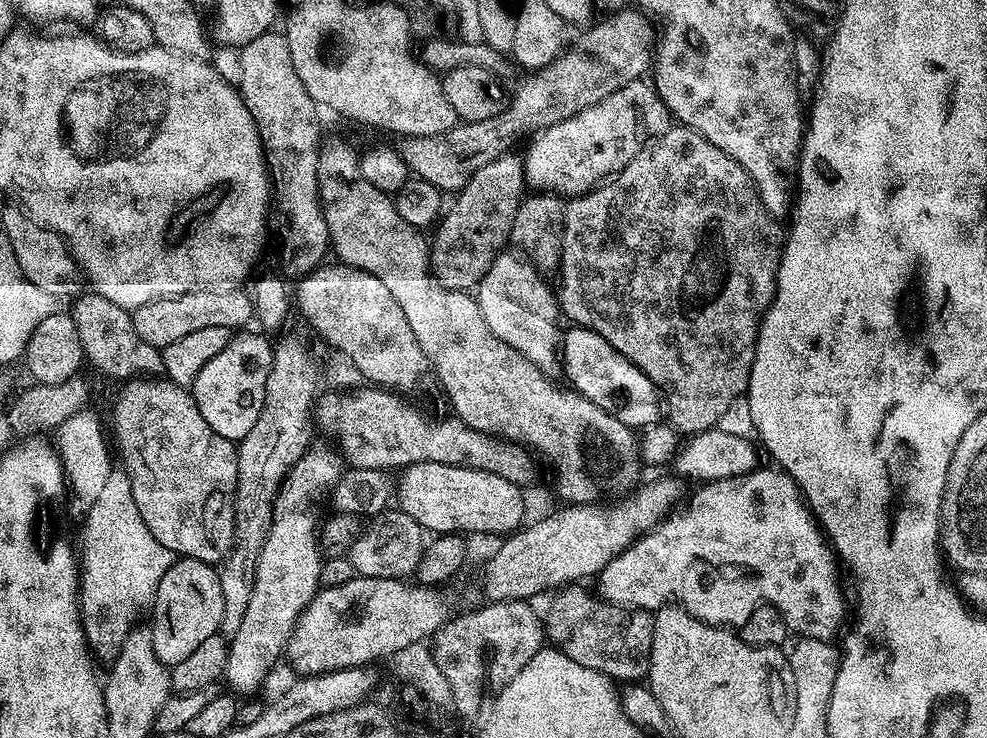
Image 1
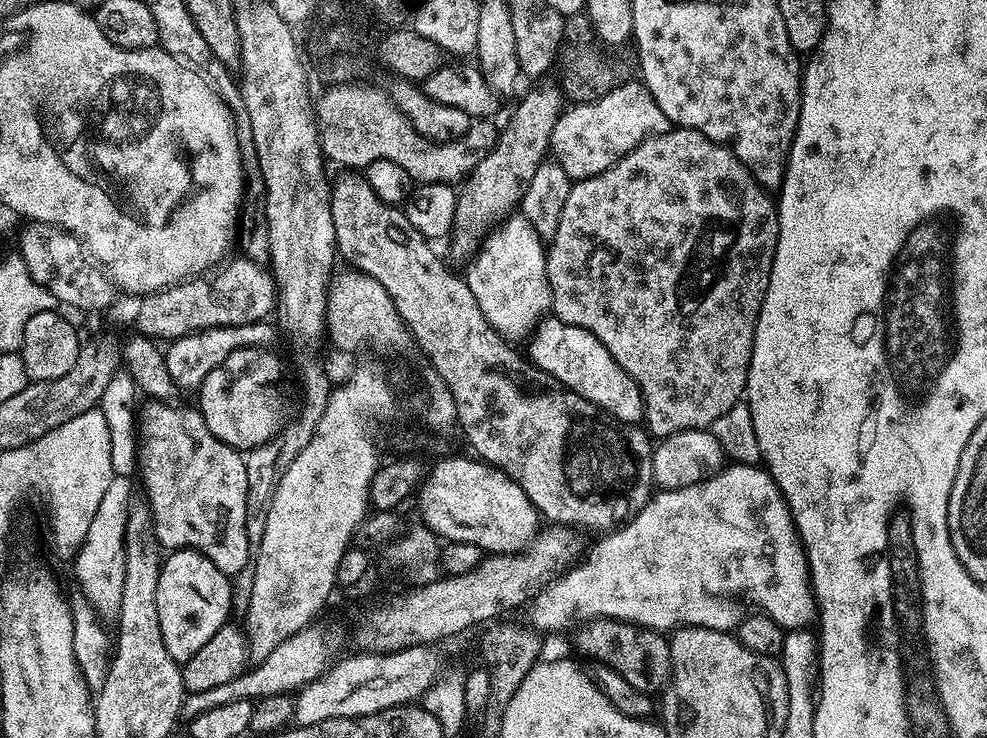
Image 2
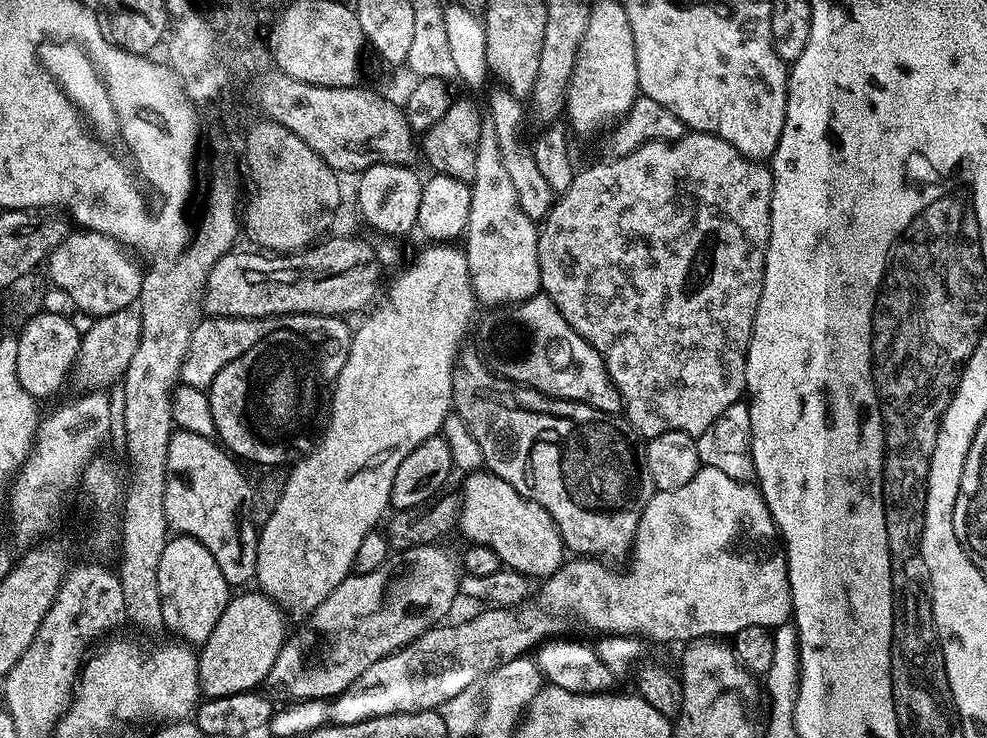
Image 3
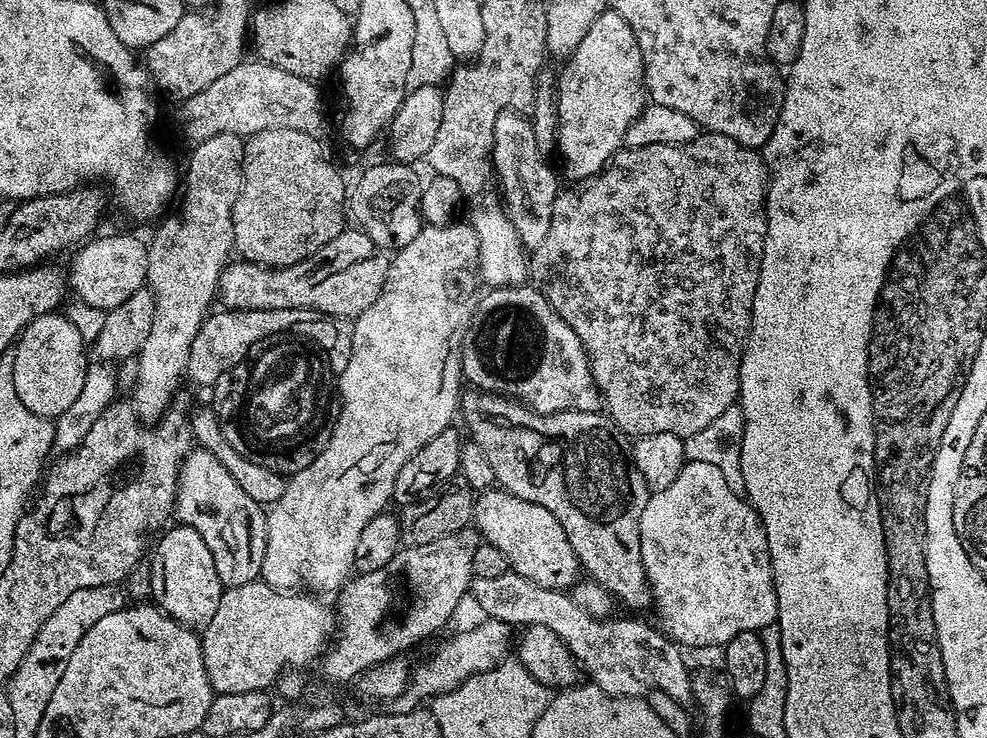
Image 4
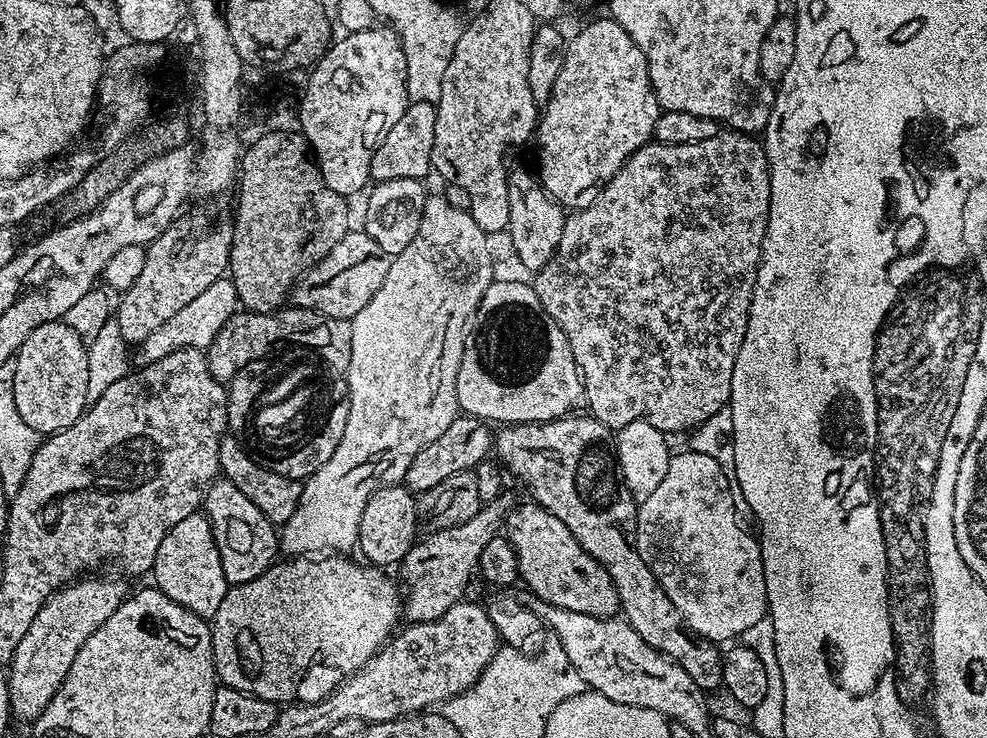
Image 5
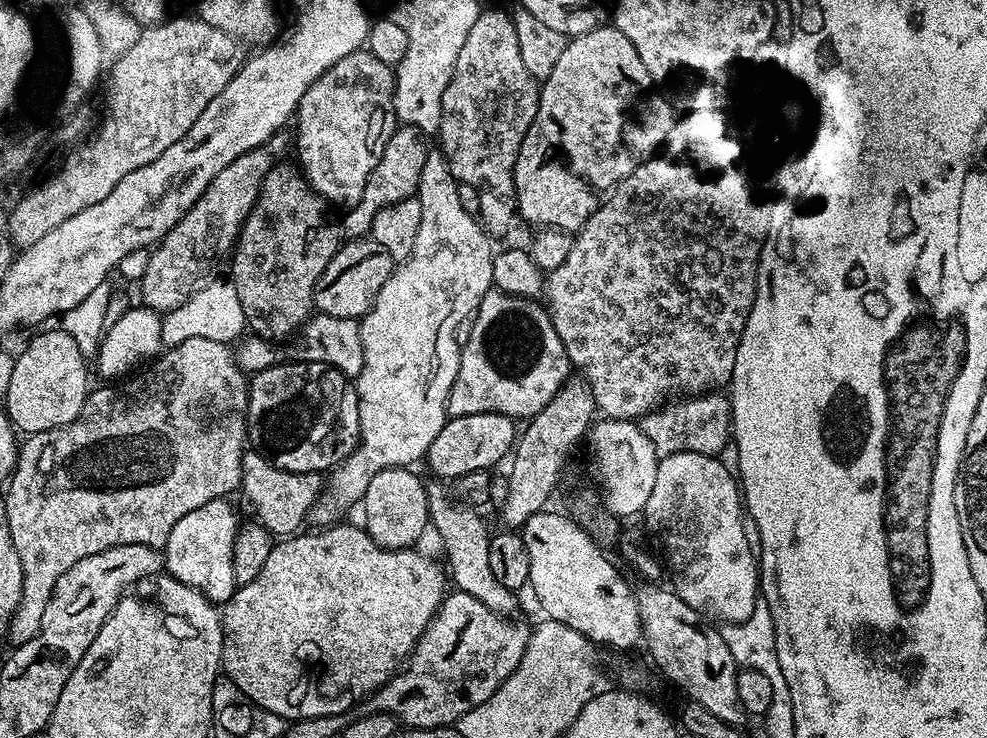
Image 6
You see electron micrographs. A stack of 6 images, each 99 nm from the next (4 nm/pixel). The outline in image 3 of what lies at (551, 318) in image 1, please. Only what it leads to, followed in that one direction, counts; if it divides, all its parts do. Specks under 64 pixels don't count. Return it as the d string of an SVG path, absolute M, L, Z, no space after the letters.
M484 114L480 118L480 133L478 134L478 154L474 158L474 174L470 181L472 197L470 198L470 218L468 219L468 227L466 229L466 241L468 245L463 245L462 251L468 258L468 269L470 270L470 282L472 283L472 291L475 292L477 301L481 305L492 304L488 306L511 306L521 304L523 300L529 300L530 297L537 295L541 291L540 271L538 270L538 231L537 221L529 218L522 210L522 206L518 202L518 193L514 191L514 182L510 182L510 174L506 171L506 166L502 166L502 154L498 150L498 134L494 131L494 118Z

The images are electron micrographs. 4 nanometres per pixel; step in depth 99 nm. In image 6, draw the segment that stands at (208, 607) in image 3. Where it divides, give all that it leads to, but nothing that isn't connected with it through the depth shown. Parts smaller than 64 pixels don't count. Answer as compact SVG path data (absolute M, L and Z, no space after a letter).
M227 499L215 500L206 502L206 506L198 506L198 510L190 510L190 514L186 514L186 518L180 519L178 526L170 530L170 538L162 549L167 575L202 593L217 606L227 604L238 587L232 554L242 520L236 517L235 510L228 503Z

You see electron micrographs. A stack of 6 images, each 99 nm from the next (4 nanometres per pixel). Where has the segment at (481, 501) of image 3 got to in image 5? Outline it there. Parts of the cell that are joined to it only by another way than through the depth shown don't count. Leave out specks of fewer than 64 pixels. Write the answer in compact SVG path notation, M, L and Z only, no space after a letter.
M535 502L527 503L521 508L513 507L506 521L506 535L518 554L520 580L528 583L527 591L552 606L575 613L615 617L620 612L620 603L610 574L582 550L578 538L550 510Z

